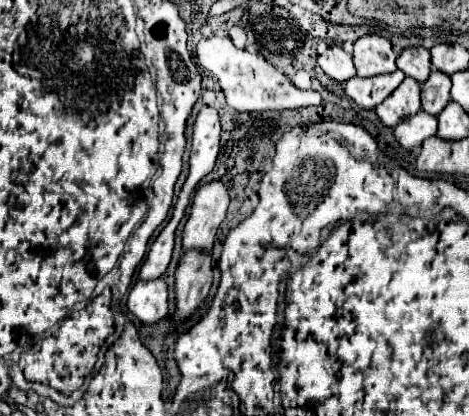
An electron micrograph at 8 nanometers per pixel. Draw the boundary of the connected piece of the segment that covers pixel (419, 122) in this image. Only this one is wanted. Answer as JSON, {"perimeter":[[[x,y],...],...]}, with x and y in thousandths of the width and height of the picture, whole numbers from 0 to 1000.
{"perimeter":[[[889,269],[885,279],[876,279],[872,288],[855,293],[838,313],[842,337],[864,361],[893,356],[915,327],[928,327],[928,317],[932,317],[932,284],[928,279],[915,279],[910,269]]]}

